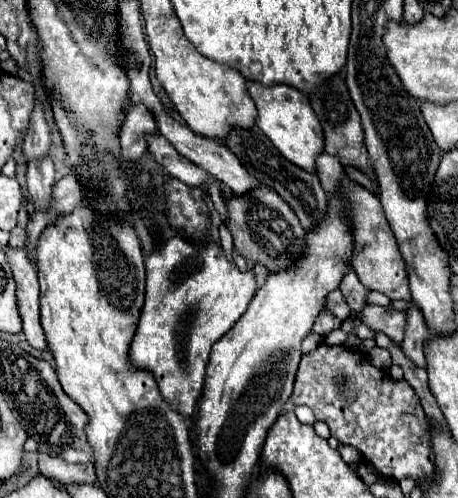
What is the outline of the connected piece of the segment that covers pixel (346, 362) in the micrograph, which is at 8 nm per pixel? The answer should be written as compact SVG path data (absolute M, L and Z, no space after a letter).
M320 344L302 356L292 402L296 406L310 406L316 420L330 426L334 438L358 448L364 460L370 462L384 478L430 478L434 474L434 452L420 398L406 380L392 380L388 376L390 374L386 370L372 366L362 352Z

